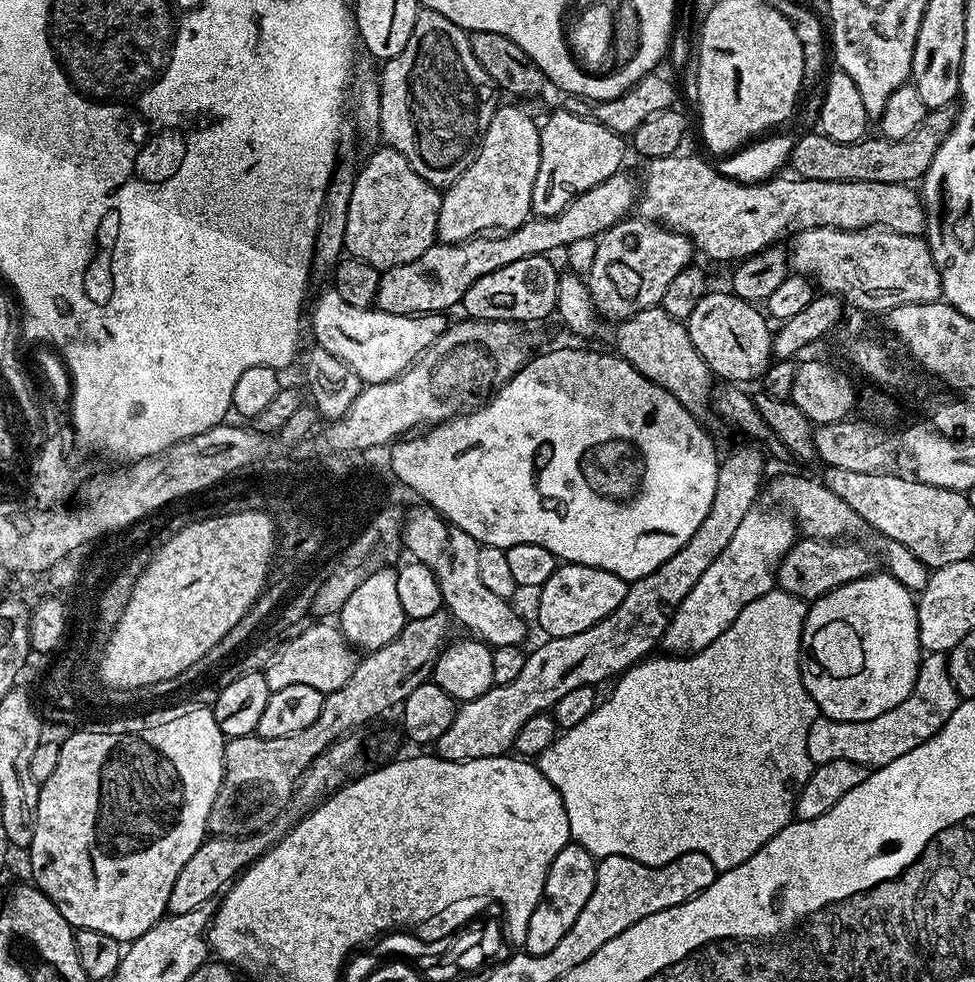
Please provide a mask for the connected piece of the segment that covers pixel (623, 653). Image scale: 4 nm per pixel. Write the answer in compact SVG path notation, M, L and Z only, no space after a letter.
M744 443L748 444L734 449L728 457L720 460L714 502L710 502L710 514L702 518L702 526L694 530L694 538L690 538L690 542L686 542L686 546L682 546L674 558L662 562L654 574L646 574L646 578L631 581L626 598L618 602L618 610L602 618L602 622L590 626L590 630L582 630L582 634L545 639L545 644L528 652L526 666L522 666L514 682L497 684L486 690L482 698L463 701L457 707L454 722L450 722L446 734L436 740L435 755L441 760L454 762L505 755L512 748L514 738L518 738L518 730L522 730L522 726L534 718L534 714L548 712L558 702L558 698L570 694L570 690L578 686L600 686L603 680L611 681L619 677L632 665L645 659L655 644L657 647L663 641L670 618L674 610L678 610L682 598L694 590L698 578L702 578L710 562L714 562L714 558L726 550L742 518L746 518L751 508L757 507L760 483L764 480L766 452L755 443Z

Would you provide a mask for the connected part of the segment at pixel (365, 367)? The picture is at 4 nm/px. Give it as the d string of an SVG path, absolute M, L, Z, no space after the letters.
M335 286L328 289L316 300L312 308L312 336L315 347L334 354L365 384L390 382L398 378L415 360L425 352L448 328L447 315L438 312L422 312L415 316L386 314L381 308L359 308L350 306Z

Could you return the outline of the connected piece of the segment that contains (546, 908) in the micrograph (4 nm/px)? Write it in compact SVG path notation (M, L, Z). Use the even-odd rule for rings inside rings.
M570 842L562 850L558 850L558 858L550 862L550 870L546 874L546 886L544 896L538 902L534 914L530 914L530 926L526 929L526 942L523 951L531 956L538 954L550 954L558 942L574 926L574 918L582 914L582 906L590 898L590 894L596 885L597 857L588 853L581 844Z

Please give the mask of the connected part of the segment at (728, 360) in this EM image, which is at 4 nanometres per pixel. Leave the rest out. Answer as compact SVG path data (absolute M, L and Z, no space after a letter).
M731 291L705 292L698 306L694 306L686 323L690 342L694 342L694 350L702 354L713 377L720 379L721 376L721 381L759 381L774 359L772 355L774 332L771 327L768 329L769 317L757 305L750 303L749 300L733 296Z

